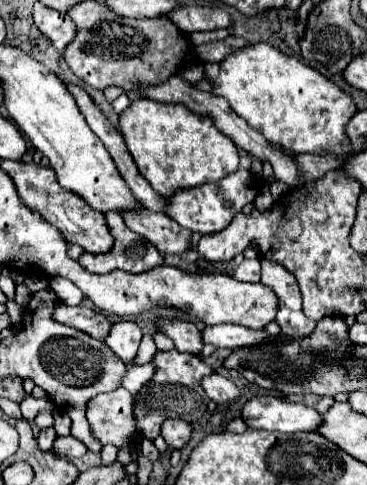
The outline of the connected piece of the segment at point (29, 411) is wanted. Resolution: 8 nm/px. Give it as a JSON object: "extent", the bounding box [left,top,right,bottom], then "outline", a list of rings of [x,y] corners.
{"extent":[22,396,56,420],"outline":[[[28,396],[28,398],[22,402],[22,416],[24,416],[26,420],[34,420],[36,414],[42,412],[42,410],[50,410],[50,412],[54,412],[56,406],[54,406],[54,402],[48,400],[48,398],[38,400],[38,398],[34,398],[34,396]]]}

